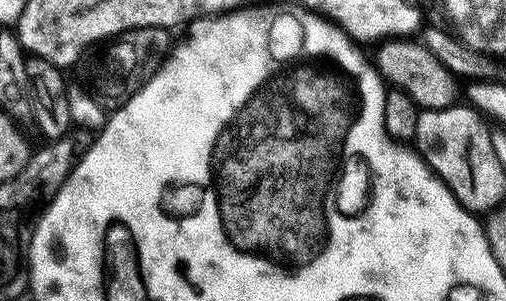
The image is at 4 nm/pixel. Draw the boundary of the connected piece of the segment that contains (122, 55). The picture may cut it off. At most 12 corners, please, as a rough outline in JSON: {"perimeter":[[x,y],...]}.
{"perimeter":[[135,28],[90,47],[100,103],[120,106],[161,69],[167,28]]}

